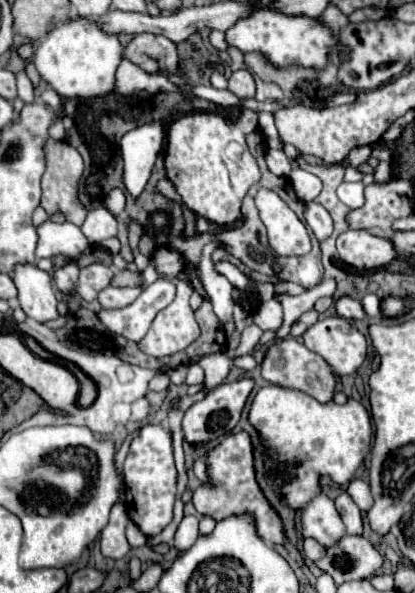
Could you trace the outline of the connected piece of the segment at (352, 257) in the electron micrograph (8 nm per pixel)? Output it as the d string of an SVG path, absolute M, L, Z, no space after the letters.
M365 229L345 231L337 239L337 255L355 269L381 269L389 265L399 251L387 237L373 235Z

